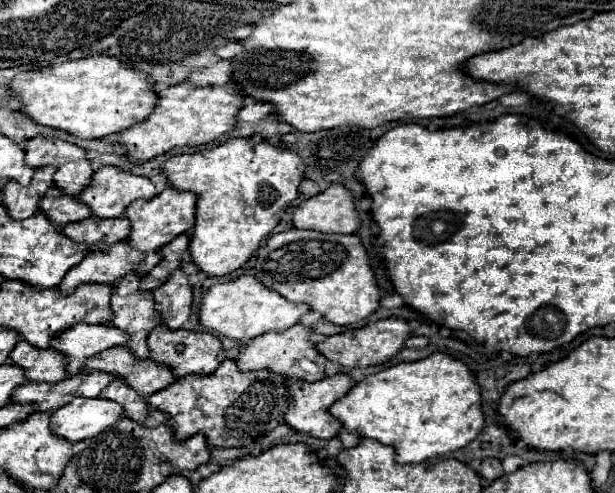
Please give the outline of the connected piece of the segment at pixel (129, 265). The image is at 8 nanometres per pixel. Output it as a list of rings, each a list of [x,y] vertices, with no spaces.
[[[118,242],[118,244],[114,244],[108,252],[102,252],[102,250],[88,252],[80,264],[76,264],[72,270],[68,270],[68,274],[66,274],[64,280],[60,282],[58,290],[60,290],[62,296],[68,296],[68,294],[72,294],[80,284],[114,284],[114,282],[118,282],[122,276],[126,276],[126,274],[130,274],[130,272],[134,272],[134,274],[138,274],[138,276],[146,276],[160,260],[162,260],[160,252],[140,252],[140,250],[134,250],[132,246],[128,246],[126,242]]]

